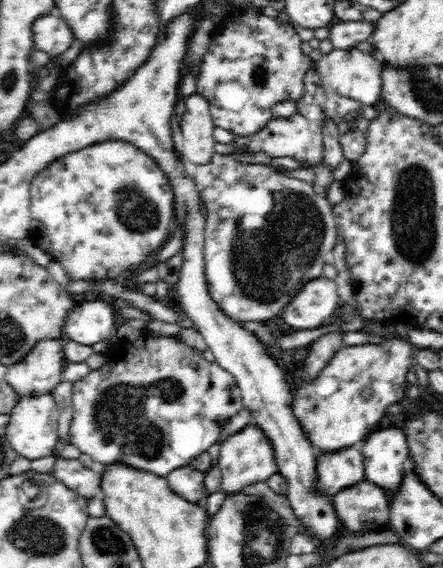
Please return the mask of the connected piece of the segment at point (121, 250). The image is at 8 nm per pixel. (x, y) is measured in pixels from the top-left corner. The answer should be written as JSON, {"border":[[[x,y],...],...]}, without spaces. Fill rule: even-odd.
{"border":[[[102,140],[55,159],[35,176],[30,188],[32,224],[27,237],[33,246],[59,262],[71,280],[113,278],[125,285],[170,238],[169,224],[178,214],[174,198],[167,173],[156,160],[128,140]]]}

